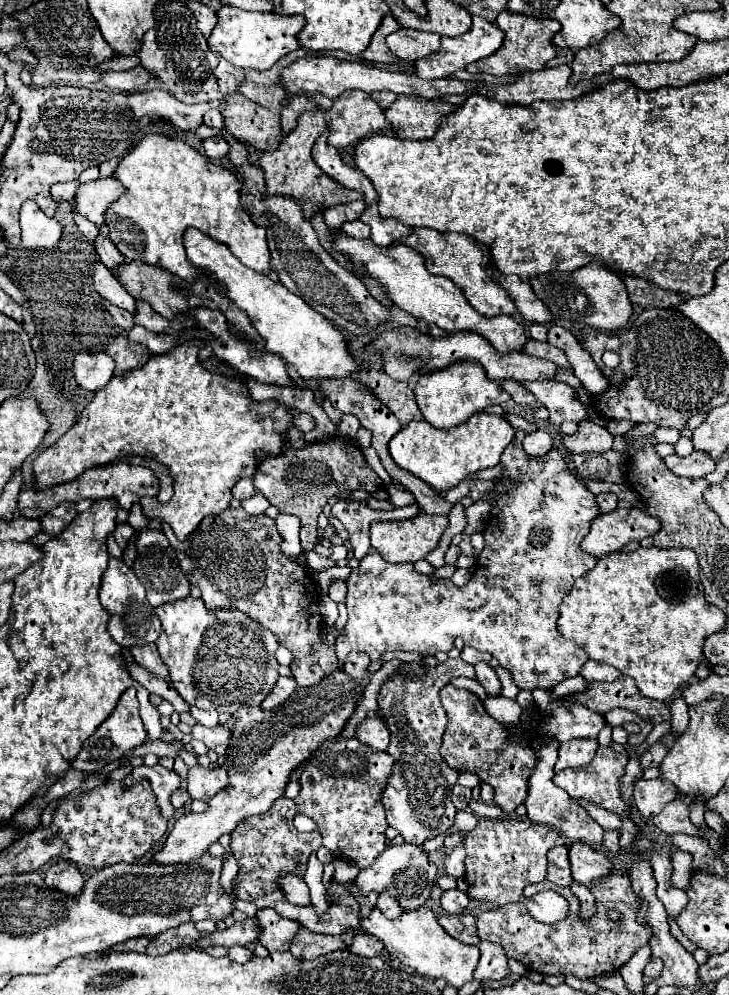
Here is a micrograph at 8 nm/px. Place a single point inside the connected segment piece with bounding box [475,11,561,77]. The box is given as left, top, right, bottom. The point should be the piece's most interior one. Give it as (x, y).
(528, 44)

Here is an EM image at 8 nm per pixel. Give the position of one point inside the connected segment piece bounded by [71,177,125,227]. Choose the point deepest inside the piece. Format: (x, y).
(91, 202)

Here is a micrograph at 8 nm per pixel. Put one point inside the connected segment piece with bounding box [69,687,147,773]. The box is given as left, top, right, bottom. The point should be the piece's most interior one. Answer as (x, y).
(123, 731)

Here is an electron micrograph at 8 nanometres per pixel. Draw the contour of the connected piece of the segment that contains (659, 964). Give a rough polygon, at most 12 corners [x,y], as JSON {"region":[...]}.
{"region":[[651,957],[643,973],[657,979],[663,971],[663,961]]}

